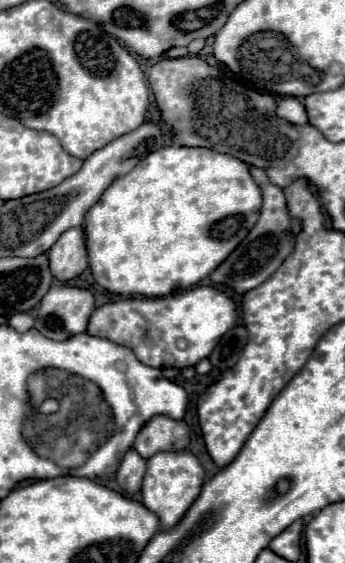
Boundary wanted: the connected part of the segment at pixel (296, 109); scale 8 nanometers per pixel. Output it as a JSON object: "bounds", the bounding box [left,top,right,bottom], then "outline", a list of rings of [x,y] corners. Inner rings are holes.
{"bounds":[277,97,307,125],"outline":[[[283,97],[277,105],[277,115],[289,123],[295,123],[295,125],[303,125],[307,123],[307,113],[305,113],[305,107],[301,103],[301,99],[297,97]]]}

